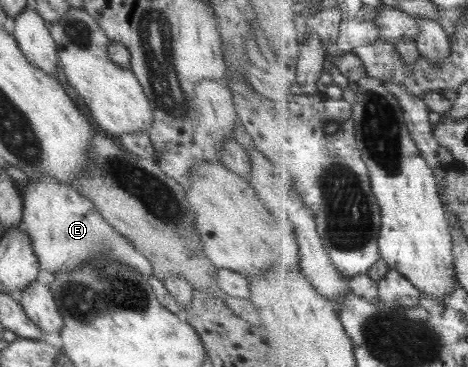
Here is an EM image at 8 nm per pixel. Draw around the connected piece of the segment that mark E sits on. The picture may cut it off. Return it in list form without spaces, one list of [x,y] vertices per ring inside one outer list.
[[[52,177],[30,179],[24,187],[23,209],[19,227],[25,230],[30,238],[30,246],[36,255],[39,270],[48,274],[67,272],[71,268],[81,266],[95,256],[108,256],[118,260],[136,272],[149,277],[152,272],[151,264],[116,232],[97,212],[93,202],[82,196],[73,186],[56,183]]]

